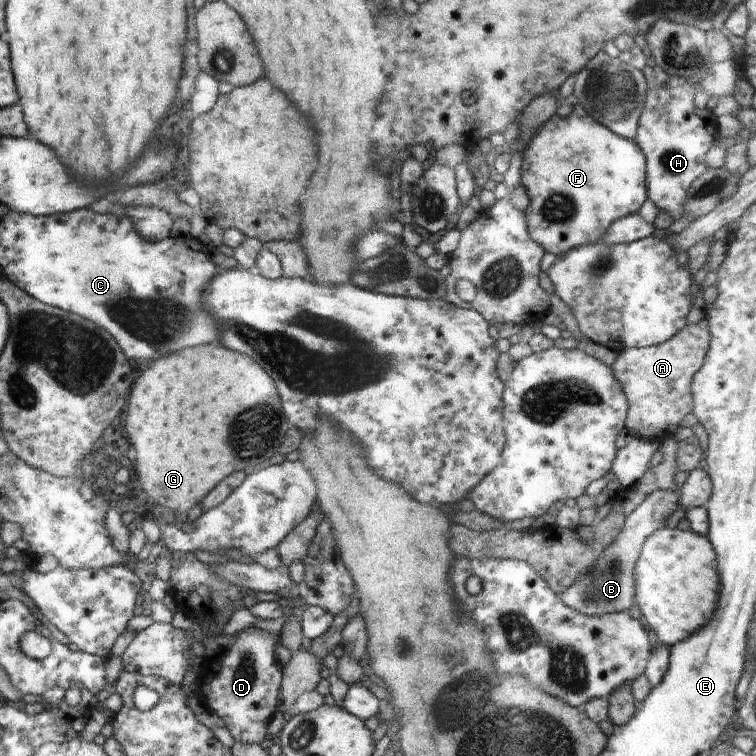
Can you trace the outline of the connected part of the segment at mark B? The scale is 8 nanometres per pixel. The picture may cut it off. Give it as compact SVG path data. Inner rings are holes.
M680 487L674 490L655 490L640 503L640 506L626 517L616 540L600 554L590 572L580 576L570 588L559 594L560 600L567 607L588 616L602 616L614 612L624 612L635 604L634 572L640 558L642 544L656 530L667 527L667 520L678 509Z

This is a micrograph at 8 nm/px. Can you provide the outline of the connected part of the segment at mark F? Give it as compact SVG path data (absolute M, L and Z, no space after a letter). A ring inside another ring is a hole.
M579 103L568 116L554 114L536 130L522 150L520 175L529 200L525 215L530 238L556 257L572 248L602 241L610 224L638 212L648 198L645 164L646 157L636 142L626 140L596 122Z

